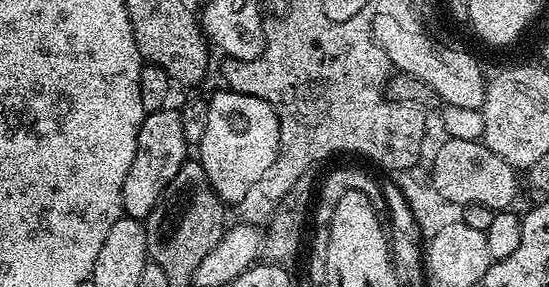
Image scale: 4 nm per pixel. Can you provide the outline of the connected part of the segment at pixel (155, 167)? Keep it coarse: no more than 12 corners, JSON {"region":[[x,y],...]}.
{"region":[[181,112],[147,113],[122,212],[145,219],[188,159]]}

